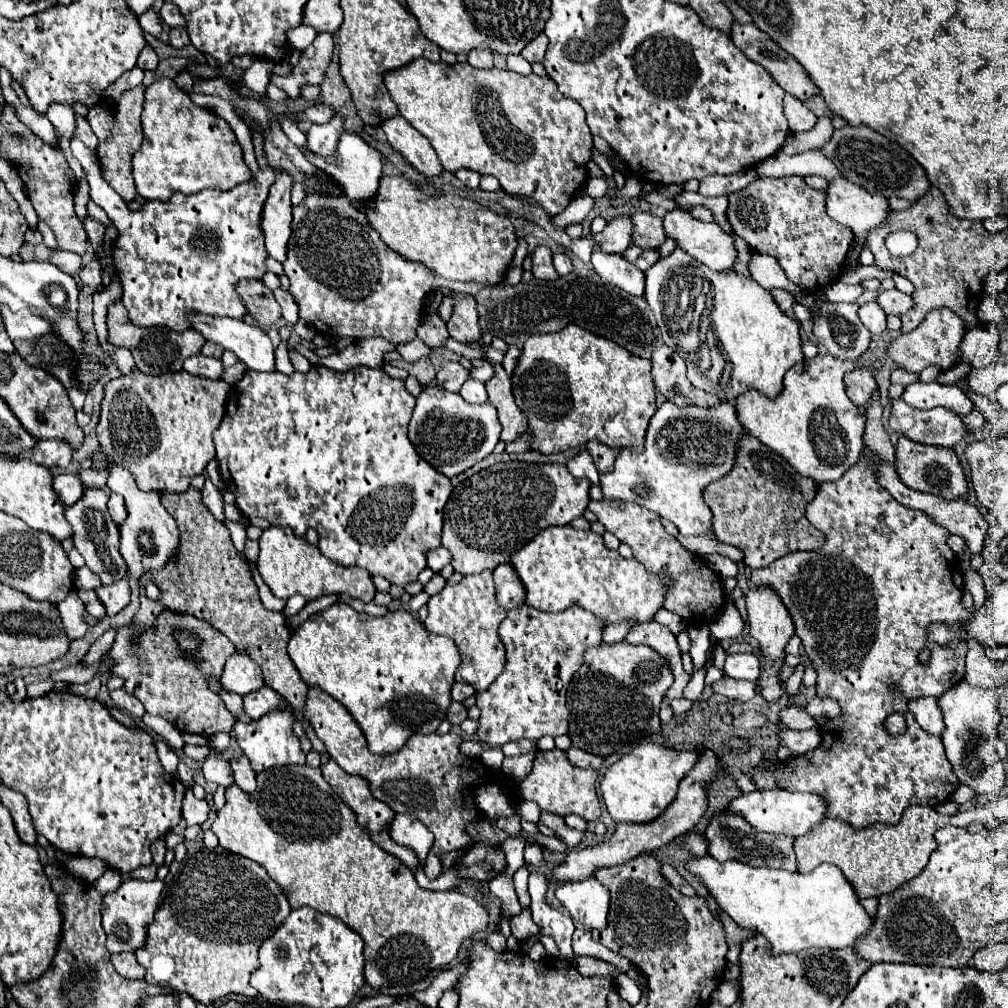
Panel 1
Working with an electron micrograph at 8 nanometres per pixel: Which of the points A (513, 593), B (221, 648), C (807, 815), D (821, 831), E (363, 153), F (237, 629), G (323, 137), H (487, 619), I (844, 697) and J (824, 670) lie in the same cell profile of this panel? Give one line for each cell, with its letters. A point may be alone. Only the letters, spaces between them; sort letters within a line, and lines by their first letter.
A
B
C
D
E
F
G
H
I J

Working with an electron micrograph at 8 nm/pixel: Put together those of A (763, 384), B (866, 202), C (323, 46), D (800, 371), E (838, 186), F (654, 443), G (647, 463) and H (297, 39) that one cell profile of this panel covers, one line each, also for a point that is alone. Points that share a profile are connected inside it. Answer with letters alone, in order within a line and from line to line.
A
B E
C
D
F G
H

